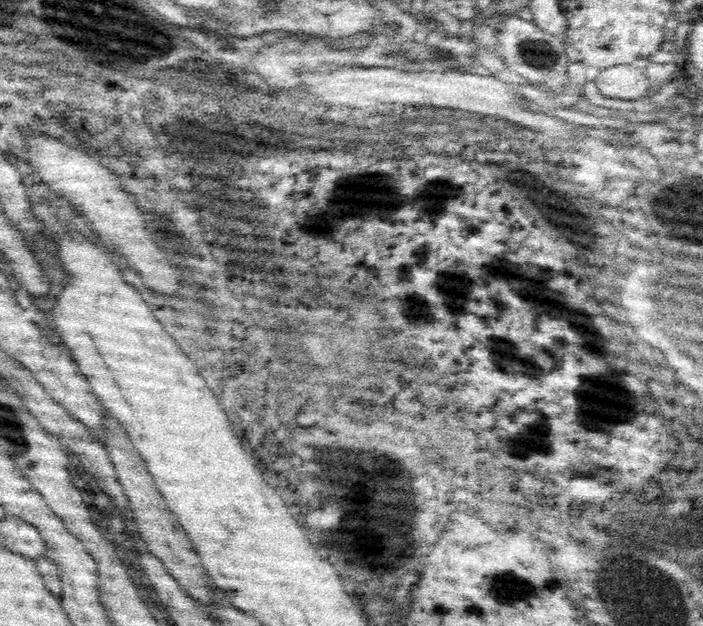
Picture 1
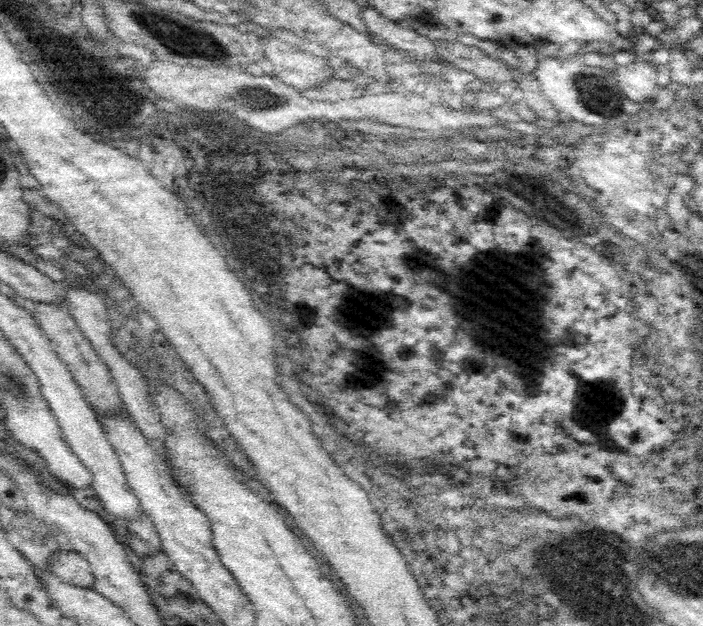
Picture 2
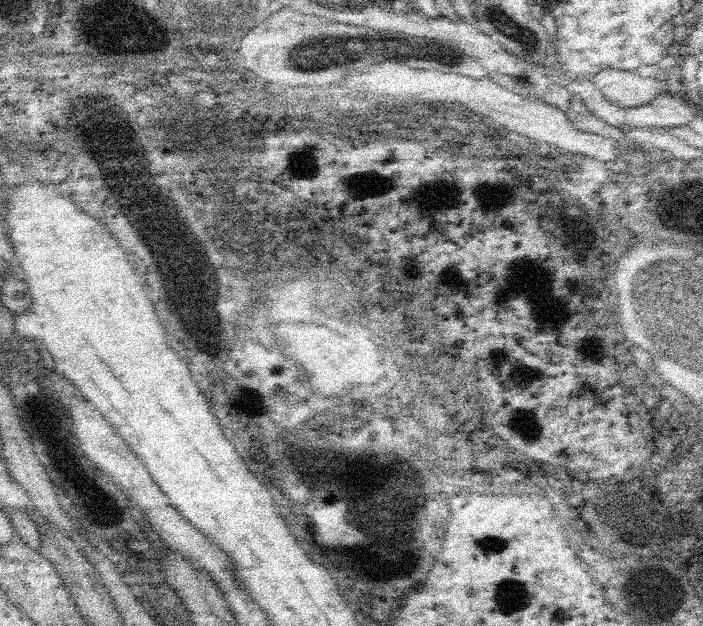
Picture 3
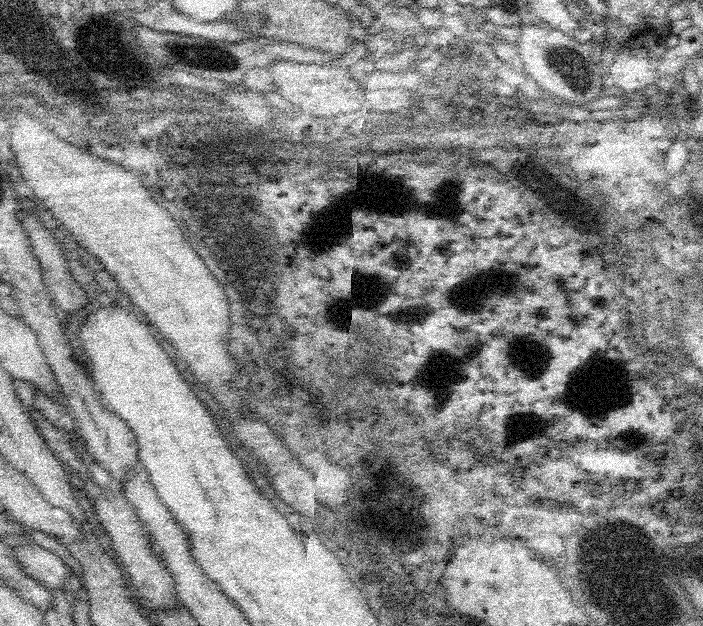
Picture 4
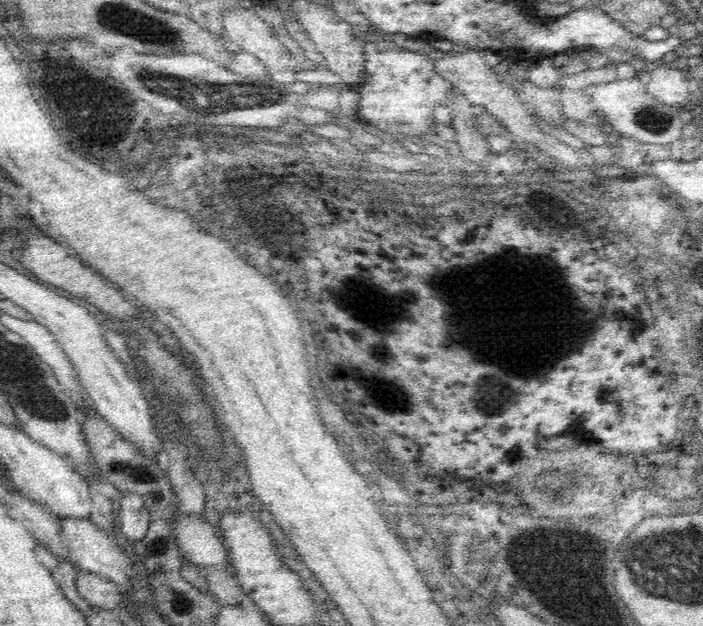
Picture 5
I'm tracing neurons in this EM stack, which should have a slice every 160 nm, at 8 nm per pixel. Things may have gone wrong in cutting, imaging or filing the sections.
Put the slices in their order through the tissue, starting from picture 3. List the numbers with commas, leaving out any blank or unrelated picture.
3, 1, 4, 2, 5

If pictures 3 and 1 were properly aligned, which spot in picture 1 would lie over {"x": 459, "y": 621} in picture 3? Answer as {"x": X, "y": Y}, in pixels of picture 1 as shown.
{"x": 447, "y": 613}

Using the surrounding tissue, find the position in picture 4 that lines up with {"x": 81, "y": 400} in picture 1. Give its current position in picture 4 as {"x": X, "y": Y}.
{"x": 77, "y": 418}

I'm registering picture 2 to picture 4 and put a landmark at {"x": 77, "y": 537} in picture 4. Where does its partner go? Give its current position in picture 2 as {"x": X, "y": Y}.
{"x": 78, "y": 525}

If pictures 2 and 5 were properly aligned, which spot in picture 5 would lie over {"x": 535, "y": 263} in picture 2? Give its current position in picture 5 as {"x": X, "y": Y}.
{"x": 545, "y": 270}

